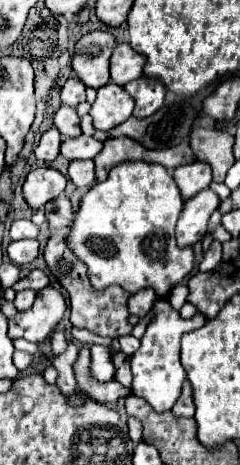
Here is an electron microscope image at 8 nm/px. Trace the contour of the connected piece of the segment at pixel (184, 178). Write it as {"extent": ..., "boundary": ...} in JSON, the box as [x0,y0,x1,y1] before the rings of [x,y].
{"extent":[173,161,211,201],"boundary":[[[203,161],[181,165],[173,171],[173,179],[181,191],[181,197],[187,201],[199,191],[207,189],[211,183],[211,167]]]}

